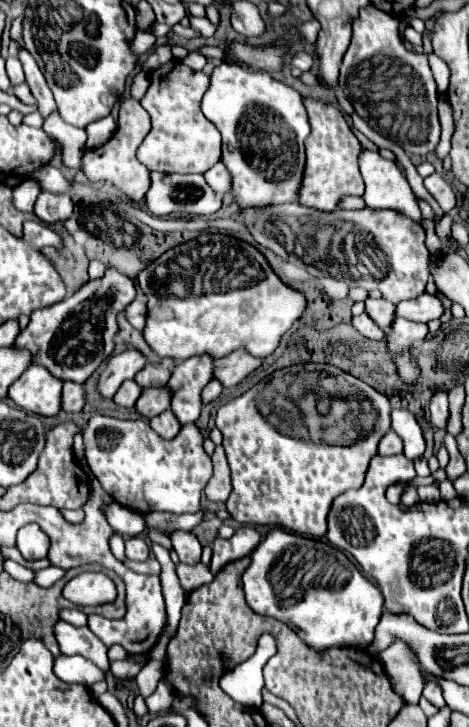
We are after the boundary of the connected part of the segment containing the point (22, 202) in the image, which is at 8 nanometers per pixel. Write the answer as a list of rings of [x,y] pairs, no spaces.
[[[24,178],[12,192],[14,192],[14,202],[18,204],[18,210],[32,212],[34,204],[36,204],[36,198],[42,190],[40,190],[40,184],[36,180]]]

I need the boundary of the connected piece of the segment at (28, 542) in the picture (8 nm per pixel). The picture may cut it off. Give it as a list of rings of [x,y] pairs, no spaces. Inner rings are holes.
[[[26,524],[18,530],[18,542],[16,542],[20,554],[24,560],[40,560],[48,556],[50,548],[50,538],[38,524]]]

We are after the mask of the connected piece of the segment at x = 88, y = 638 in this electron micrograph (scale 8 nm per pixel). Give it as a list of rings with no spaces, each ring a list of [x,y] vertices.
[[[58,622],[56,624],[56,640],[60,644],[60,650],[66,656],[80,654],[88,660],[92,660],[98,668],[108,670],[108,648],[90,632],[90,628],[76,628],[68,622]]]

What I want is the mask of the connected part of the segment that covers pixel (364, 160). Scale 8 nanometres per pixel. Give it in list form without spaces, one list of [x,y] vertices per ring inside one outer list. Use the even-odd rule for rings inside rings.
[[[364,150],[360,156],[360,172],[366,184],[366,192],[362,196],[366,208],[394,208],[410,216],[414,222],[422,220],[416,196],[394,160],[386,160],[378,152]]]

